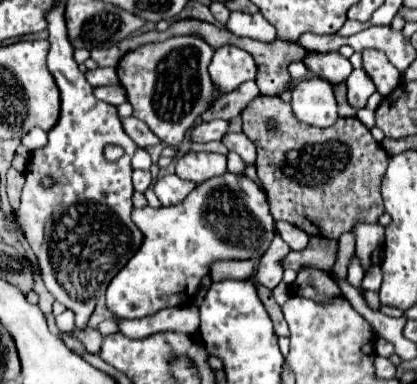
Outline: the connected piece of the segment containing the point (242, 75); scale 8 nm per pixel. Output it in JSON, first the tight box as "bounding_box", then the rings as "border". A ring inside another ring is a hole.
{"bounding_box":[209,46,257,94],"border":[[[227,46],[219,48],[219,52],[213,54],[213,60],[209,64],[209,74],[213,88],[219,94],[227,94],[239,88],[243,82],[255,80],[257,64],[253,62],[251,54],[241,52],[235,46]]]}

